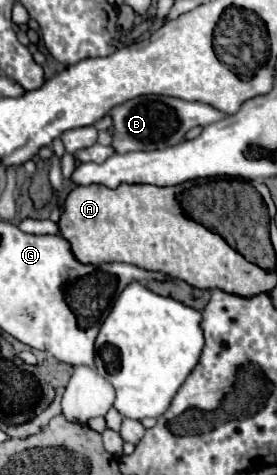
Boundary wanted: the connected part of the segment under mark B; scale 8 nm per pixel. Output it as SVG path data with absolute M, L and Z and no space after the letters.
M165 95L135 97L123 105L113 107L109 115L113 117L113 149L117 153L153 151L153 149L173 147L183 141L185 133L191 127L197 127L197 125L205 127L225 117L225 113L215 109L213 105L199 103L199 101L185 101L177 97L165 97Z

